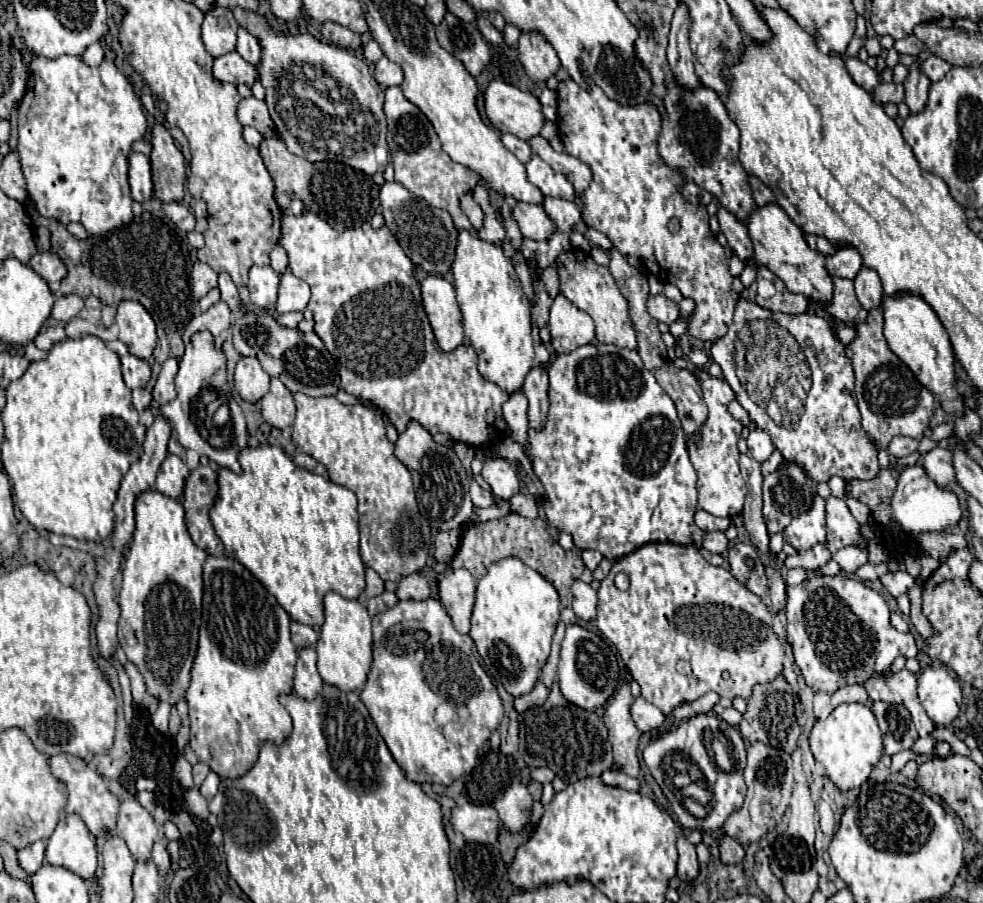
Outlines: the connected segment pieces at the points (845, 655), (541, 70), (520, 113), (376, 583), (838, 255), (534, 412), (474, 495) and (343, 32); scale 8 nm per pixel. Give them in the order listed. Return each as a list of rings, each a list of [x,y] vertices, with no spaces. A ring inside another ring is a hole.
[[[813,577],[795,587],[787,587],[787,623],[793,657],[805,683],[813,691],[835,693],[845,685],[863,683],[873,673],[887,671],[895,657],[917,655],[911,633],[899,633],[889,621],[885,599],[857,579]]]
[[[521,33],[519,61],[533,81],[547,81],[559,69],[559,57],[539,33]]]
[[[491,81],[487,85],[485,115],[495,129],[523,141],[537,135],[545,123],[539,99],[505,81]]]
[[[367,569],[367,587],[365,587],[365,597],[375,597],[375,595],[381,595],[385,591],[383,587],[383,579],[373,571],[373,569]]]
[[[843,245],[837,247],[833,255],[827,255],[827,271],[833,277],[847,277],[847,279],[855,279],[857,271],[863,267],[861,255],[855,247],[851,245]]]
[[[535,367],[525,379],[523,393],[529,399],[529,425],[531,427],[543,427],[545,415],[549,409],[547,401],[547,389],[549,389],[549,379],[547,379],[547,367]]]
[[[471,479],[471,499],[473,499],[473,505],[475,505],[475,507],[483,507],[483,509],[485,509],[485,507],[491,507],[491,505],[495,503],[491,491],[481,489],[473,479]]]
[[[325,21],[323,23],[323,29],[321,29],[323,37],[343,49],[359,49],[361,47],[361,37],[359,33],[343,27],[343,25],[337,25],[337,23],[331,23],[331,21]]]

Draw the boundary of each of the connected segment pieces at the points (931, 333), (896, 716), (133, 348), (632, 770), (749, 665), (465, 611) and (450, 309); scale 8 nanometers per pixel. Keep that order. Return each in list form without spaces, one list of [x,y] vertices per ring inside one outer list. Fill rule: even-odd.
[[[901,291],[895,295],[885,295],[881,309],[885,317],[883,329],[885,329],[885,339],[887,339],[889,349],[915,373],[915,377],[925,387],[929,387],[929,391],[939,395],[941,405],[947,413],[961,415],[963,401],[959,399],[957,389],[955,389],[955,367],[953,367],[951,341],[937,313],[931,309],[931,305],[921,295]]]
[[[873,703],[873,713],[879,721],[879,729],[883,731],[883,743],[887,755],[911,749],[919,739],[911,715],[905,707],[891,703]]]
[[[121,301],[117,307],[115,325],[119,329],[119,339],[127,345],[129,353],[149,361],[157,345],[155,323],[145,307],[137,301]]]
[[[625,683],[605,703],[603,721],[609,731],[609,743],[613,745],[615,765],[629,777],[637,777],[639,775],[637,743],[639,743],[641,731],[631,719],[631,713],[629,713],[631,703],[633,703],[633,695],[629,683]]]
[[[647,543],[645,547],[639,547],[637,551],[633,551],[633,553],[625,555],[625,557],[621,557],[621,559],[617,559],[617,561],[613,563],[609,575],[601,581],[601,587],[599,587],[599,591],[597,591],[597,597],[599,597],[599,603],[597,603],[597,627],[599,627],[599,631],[605,635],[605,639],[609,639],[609,641],[617,647],[617,651],[619,651],[623,663],[629,667],[633,679],[641,685],[641,695],[643,695],[649,703],[657,705],[667,717],[669,717],[669,715],[673,713],[673,709],[679,707],[681,703],[685,703],[685,701],[691,703],[691,701],[699,699],[701,695],[705,695],[705,693],[709,693],[709,691],[715,691],[715,693],[719,693],[721,697],[729,697],[729,699],[733,699],[733,697],[749,699],[749,695],[751,695],[755,683],[769,683],[769,681],[773,681],[777,675],[781,675],[781,671],[783,671],[783,657],[785,657],[785,651],[783,651],[783,643],[781,643],[781,641],[775,637],[775,633],[773,633],[773,615],[771,615],[771,611],[767,609],[767,605],[765,605],[757,595],[753,595],[747,587],[743,587],[741,583],[737,583],[737,579],[733,579],[733,575],[731,575],[727,569],[723,569],[723,567],[713,567],[711,563],[707,563],[707,561],[701,557],[701,553],[697,551],[697,547],[693,547],[693,545],[685,547],[685,545],[675,545],[675,543]],[[619,571],[627,573],[627,577],[629,577],[629,581],[631,581],[631,585],[629,585],[627,591],[619,591],[619,589],[615,587],[615,583],[613,583],[613,577],[615,577]],[[681,659],[689,661],[691,669],[693,669],[693,673],[691,673],[689,677],[681,675],[681,673],[675,669],[677,661],[681,661]],[[723,671],[729,671],[729,675],[731,675],[729,681],[723,681],[723,677],[721,677]]]
[[[447,569],[445,577],[439,581],[441,603],[459,633],[469,633],[471,629],[475,589],[477,579],[465,569]]]
[[[429,275],[421,283],[421,297],[437,345],[443,351],[457,349],[463,343],[465,335],[463,335],[463,317],[455,299],[455,287],[439,275]]]

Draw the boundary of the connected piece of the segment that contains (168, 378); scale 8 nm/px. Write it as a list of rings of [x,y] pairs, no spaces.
[[[169,357],[163,365],[161,365],[161,371],[159,371],[159,377],[157,377],[157,383],[151,391],[153,399],[159,403],[159,405],[165,405],[169,401],[173,401],[177,397],[175,393],[175,375],[177,375],[177,369],[179,369],[179,361],[175,357]]]

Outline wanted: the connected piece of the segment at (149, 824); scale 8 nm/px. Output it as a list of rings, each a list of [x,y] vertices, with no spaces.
[[[137,799],[121,801],[117,817],[117,835],[125,839],[131,855],[137,861],[149,861],[153,843],[159,839],[159,829],[149,811],[145,811]]]

